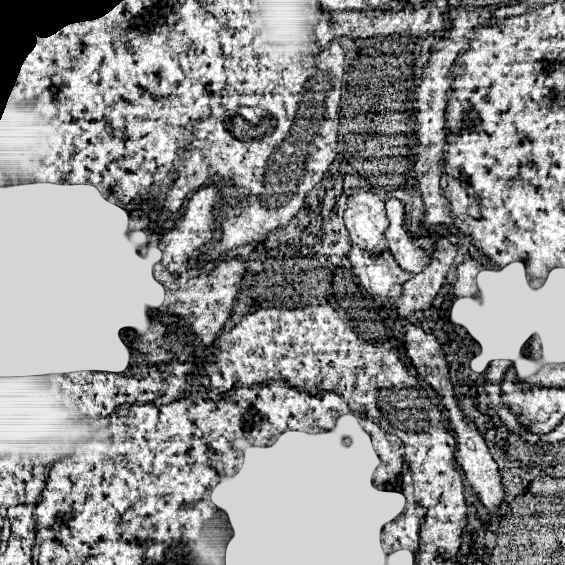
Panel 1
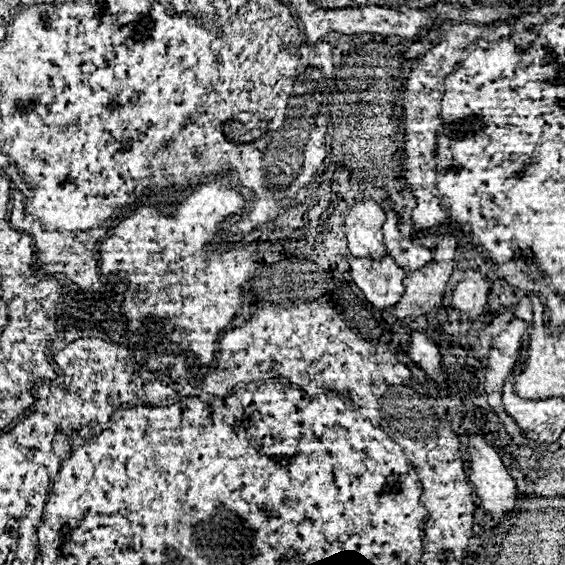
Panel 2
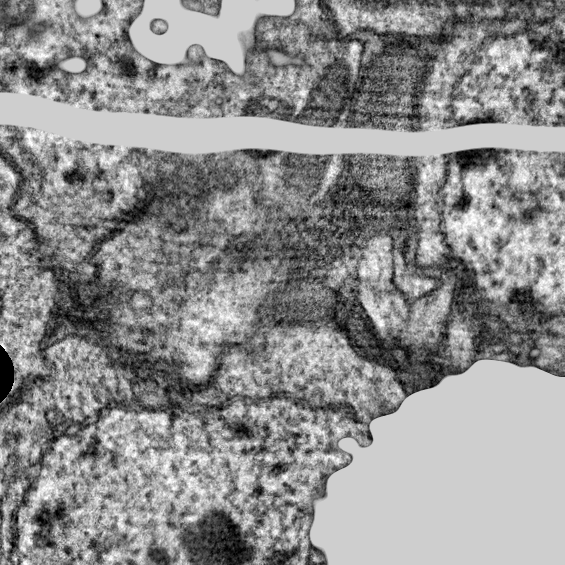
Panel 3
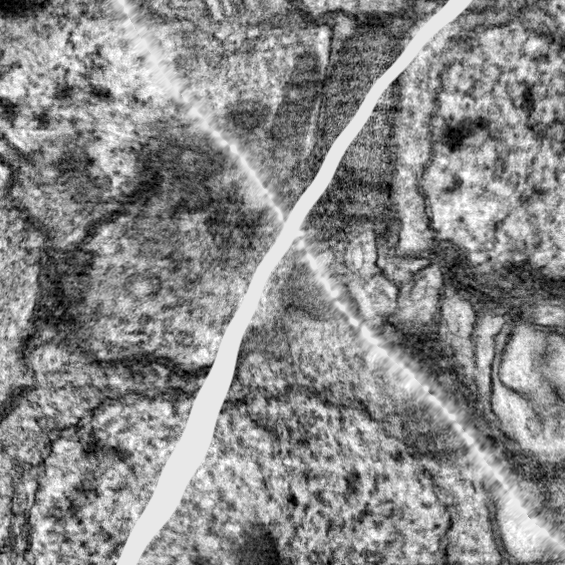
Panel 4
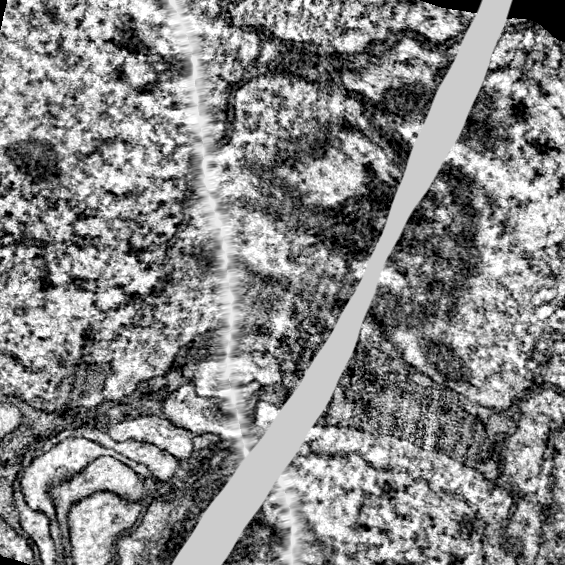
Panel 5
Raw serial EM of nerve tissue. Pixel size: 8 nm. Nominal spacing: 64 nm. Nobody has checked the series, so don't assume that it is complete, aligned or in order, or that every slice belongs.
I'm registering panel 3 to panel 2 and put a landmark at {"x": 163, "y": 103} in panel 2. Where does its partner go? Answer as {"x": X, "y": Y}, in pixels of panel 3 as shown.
{"x": 181, "y": 78}

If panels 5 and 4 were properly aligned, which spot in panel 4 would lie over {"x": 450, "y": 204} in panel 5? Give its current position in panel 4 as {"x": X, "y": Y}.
{"x": 171, "y": 154}

